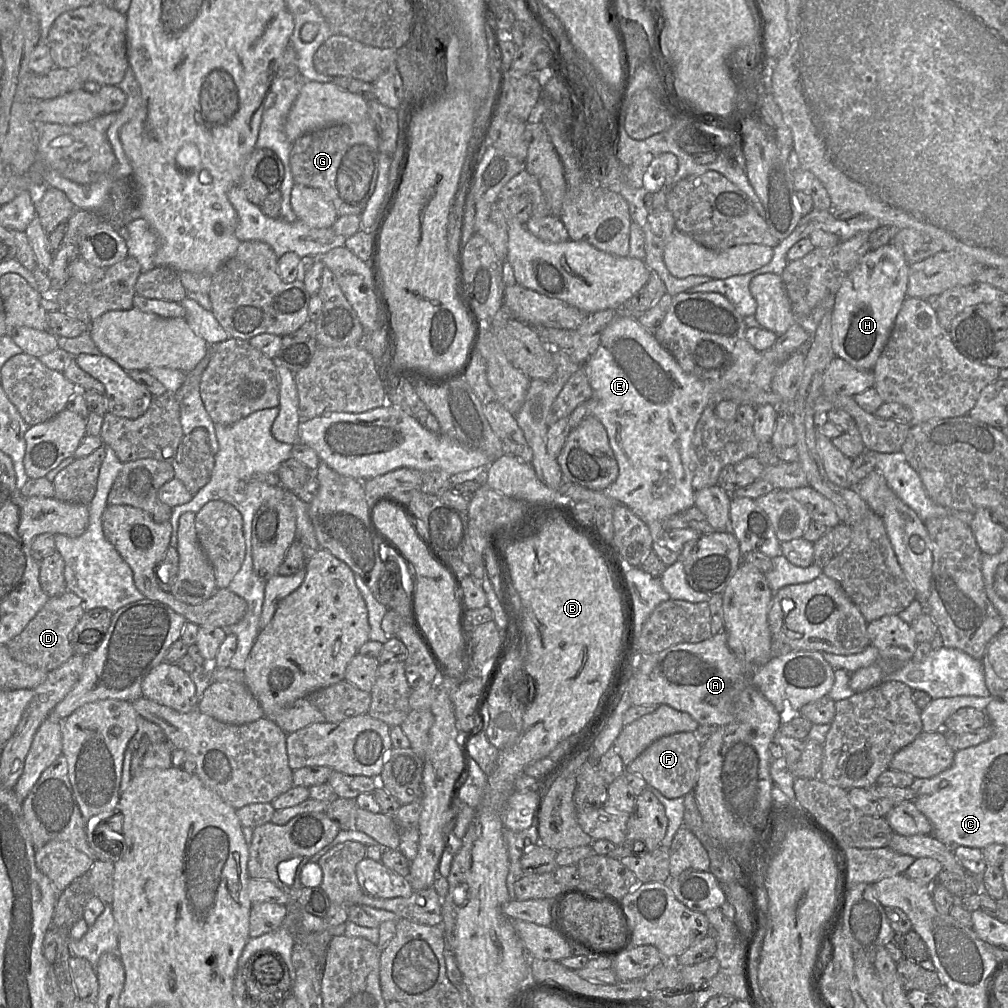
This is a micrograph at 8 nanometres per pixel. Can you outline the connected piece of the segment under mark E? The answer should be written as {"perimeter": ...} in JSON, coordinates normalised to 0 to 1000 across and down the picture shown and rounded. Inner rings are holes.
{"perimeter":[[[614,312],[598,326],[593,345],[578,364],[587,385],[586,396],[590,398],[586,412],[600,424],[614,465],[610,478],[597,486],[597,489],[622,502],[640,518],[648,538],[653,537],[659,528],[658,515],[689,502],[689,487],[687,483],[689,468],[687,437],[690,421],[699,405],[716,397],[728,397],[732,401],[748,403],[769,403],[770,397],[775,395],[764,386],[717,385],[681,370],[649,332],[633,320],[632,314],[622,312]]]}

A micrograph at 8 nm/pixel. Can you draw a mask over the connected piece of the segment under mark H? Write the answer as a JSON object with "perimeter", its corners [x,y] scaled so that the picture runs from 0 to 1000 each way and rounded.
{"perimeter":[[[885,241],[862,248],[829,291],[824,336],[829,354],[853,367],[866,367],[900,296],[902,261]]]}

